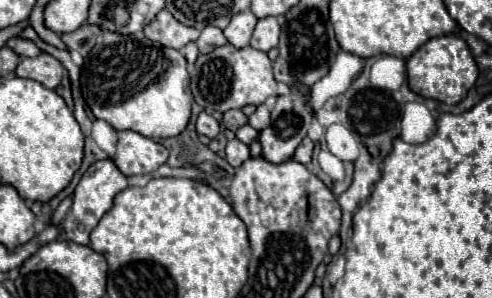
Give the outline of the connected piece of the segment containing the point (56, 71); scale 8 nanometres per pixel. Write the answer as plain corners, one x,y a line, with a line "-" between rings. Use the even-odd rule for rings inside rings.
42,53
38,57
24,57
20,61
20,65
16,67
16,75
18,77
26,77
26,79
34,79
38,83
42,83
48,89
54,89
54,85
60,85
64,67
58,59
54,59
48,53

